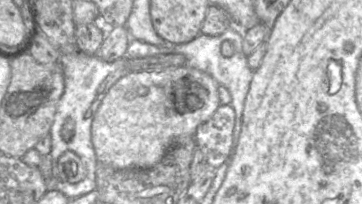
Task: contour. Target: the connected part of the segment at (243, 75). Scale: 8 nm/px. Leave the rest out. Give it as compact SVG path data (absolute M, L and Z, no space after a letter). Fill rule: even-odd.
M231 25L224 33L218 36L208 36L199 34L188 43L174 46L174 54L182 54L186 58L185 66L198 69L212 76L220 85L226 87L231 94L231 106L235 111L235 127L233 132L232 148L236 150L242 127L242 115L245 99L250 88L254 71L249 67L247 58L243 53L242 45L244 40L244 30ZM224 41L233 44L234 54L231 57L224 57L221 53L221 45Z

